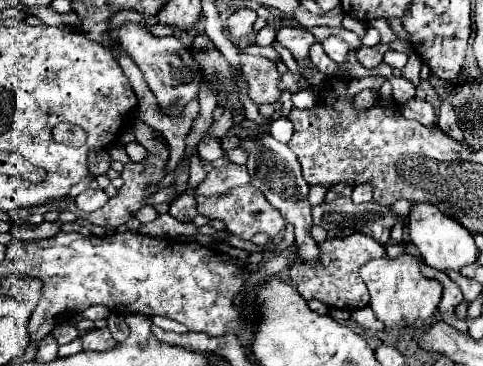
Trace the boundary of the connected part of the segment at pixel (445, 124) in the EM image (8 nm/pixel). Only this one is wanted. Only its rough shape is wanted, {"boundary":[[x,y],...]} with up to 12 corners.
{"boundary":[[441,99],[437,125],[457,141],[463,133],[447,99]]}

